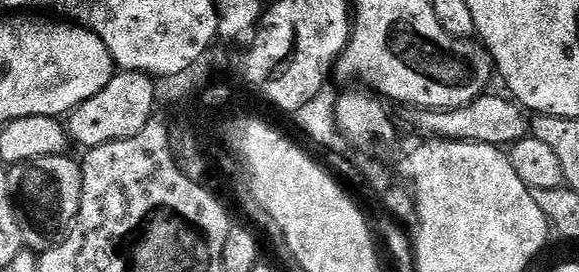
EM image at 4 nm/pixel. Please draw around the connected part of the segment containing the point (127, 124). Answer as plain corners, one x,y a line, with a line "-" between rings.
120,71
112,75
111,81
103,89
66,117
68,136
76,145
80,144
80,149
86,150
108,144
111,140
124,140
141,134
141,130
145,130
145,126
156,115
154,84
154,79
143,72

